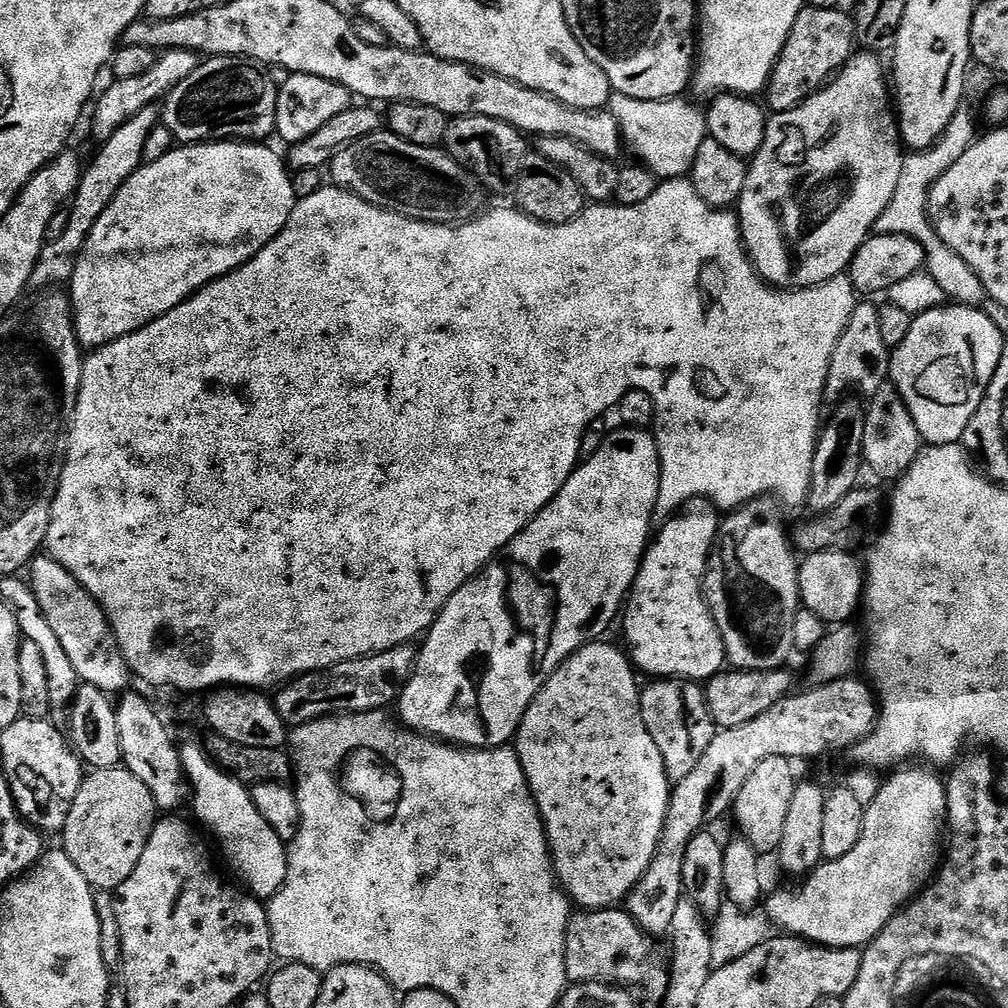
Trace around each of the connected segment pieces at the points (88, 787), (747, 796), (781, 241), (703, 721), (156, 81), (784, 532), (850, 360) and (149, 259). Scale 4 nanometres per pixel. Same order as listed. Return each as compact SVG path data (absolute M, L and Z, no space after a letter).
M97 768L85 775L78 798L70 806L62 850L82 870L82 878L93 890L115 890L134 874L157 819L158 809L150 790L128 768Z
M771 756L746 778L742 790L738 790L738 798L732 806L731 815L736 816L736 824L740 827L739 835L756 848L761 854L775 853L782 842L782 829L790 811L790 802L794 798L794 790L798 783L798 775L793 761Z
M867 50L853 55L852 59L832 77L831 81L818 89L810 98L806 98L794 110L777 112L769 119L766 126L766 142L762 150L751 157L748 164L746 186L740 195L738 219L740 234L744 237L744 248L756 273L772 285L773 288L791 290L794 288L813 288L830 278L849 271L854 254L873 235L878 218L886 206L890 206L890 198L894 198L894 189L898 187L898 178L902 178L902 166L906 155L900 139L900 126L894 115L894 104L890 99L890 84L884 81L884 68L880 65L881 57Z
M656 678L652 684L644 684L640 694L642 722L662 754L666 774L673 785L682 782L698 766L702 754L706 754L710 742L717 734L717 726L710 718L703 687L691 680Z
M169 48L161 51L156 57L156 64L150 66L150 70L144 71L141 76L113 79L112 85L104 93L103 91L99 93L100 101L98 101L99 96L95 101L97 104L96 113L92 116L92 132L97 136L97 141L109 140L114 130L118 130L118 126L122 126L130 118L134 118L138 110L163 101L168 92L174 90L174 86L178 86L178 82L186 82L186 78L190 78L190 74L198 70L200 63L202 63L202 56L199 52Z
M759 496L749 504L729 511L721 519L704 575L704 601L722 634L727 663L742 672L785 667L789 663L788 655L794 652L794 618L802 607L800 566L786 524L784 528L783 511L780 501L771 496Z
M872 302L864 303L868 304L857 303L853 307L850 322L846 322L846 330L842 338L838 338L838 346L834 346L834 358L830 362L830 370L824 387L825 397L829 401L843 401L852 393L871 398L889 379L890 349L882 339L880 308L872 305Z
M217 140L207 144L185 144L173 147L158 162L145 162L124 183L122 190L114 194L114 202L102 210L102 218L94 222L94 230L90 230L90 238L86 238L86 246L80 252L76 263L76 269L70 281L70 299L72 301L72 319L76 322L76 336L85 349L95 350L104 344L113 344L118 338L126 334L134 334L142 326L162 318L174 306L189 300L200 288L204 288L210 282L230 274L235 268L241 268L250 258L254 258L265 246L280 233L286 226L290 214L294 210L297 196L294 194L292 176L285 157L280 156L264 142L241 142L239 140Z

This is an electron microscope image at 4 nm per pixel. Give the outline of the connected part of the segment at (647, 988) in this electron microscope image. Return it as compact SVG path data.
M614 907L577 911L566 930L566 974L572 982L603 980L632 990L641 988L659 1002L668 989L669 961L651 943L655 944L626 910Z

